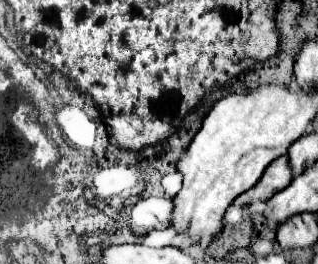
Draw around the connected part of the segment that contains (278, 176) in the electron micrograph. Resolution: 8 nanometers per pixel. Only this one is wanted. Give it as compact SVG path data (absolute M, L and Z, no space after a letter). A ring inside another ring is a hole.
M279 157L277 161L273 161L273 165L269 165L269 169L265 169L263 177L257 181L257 185L253 185L253 189L249 189L249 193L241 193L241 197L237 197L237 205L251 205L257 199L269 199L273 197L277 191L285 189L293 175L291 175L291 165L287 161L289 157Z

